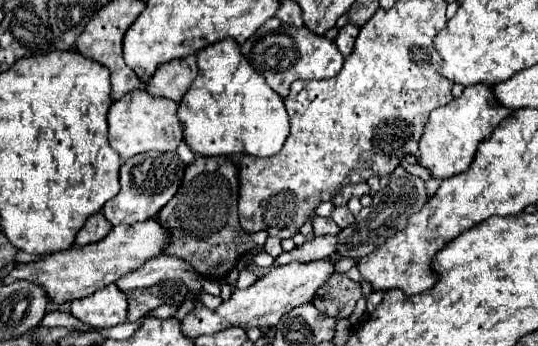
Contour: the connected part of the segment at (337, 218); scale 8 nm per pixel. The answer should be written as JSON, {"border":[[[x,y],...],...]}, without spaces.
{"border":[[[343,205],[343,207],[335,207],[333,209],[333,213],[331,213],[331,219],[341,227],[341,229],[345,229],[349,223],[353,223],[353,215],[351,215],[351,211]]]}

